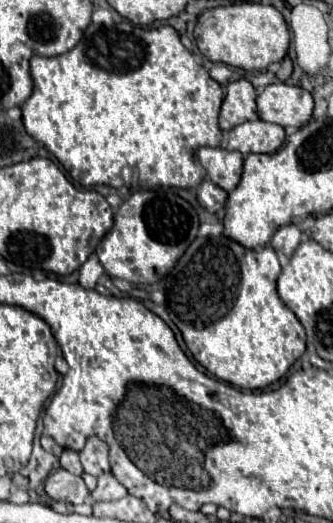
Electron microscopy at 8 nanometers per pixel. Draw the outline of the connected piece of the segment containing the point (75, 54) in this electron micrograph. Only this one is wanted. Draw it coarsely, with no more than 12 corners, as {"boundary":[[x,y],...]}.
{"boundary":[[90,23],[20,107],[82,187],[194,189],[224,93],[172,27]]}

